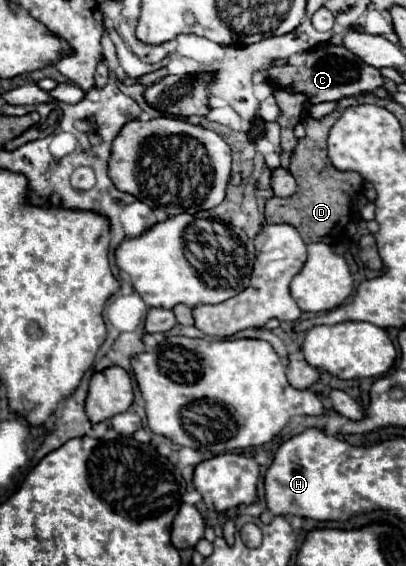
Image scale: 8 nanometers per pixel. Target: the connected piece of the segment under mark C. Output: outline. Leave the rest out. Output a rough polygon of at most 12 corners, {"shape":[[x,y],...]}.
{"shape":[[344,46],[264,72],[274,88],[338,102],[382,86],[378,68]]}

